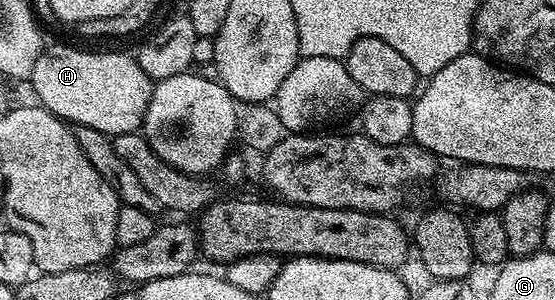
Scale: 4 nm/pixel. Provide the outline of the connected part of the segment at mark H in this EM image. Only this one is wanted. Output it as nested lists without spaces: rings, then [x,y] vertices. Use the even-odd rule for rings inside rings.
[[[53,45],[39,55],[33,68],[31,84],[37,92],[36,100],[62,121],[73,127],[95,127],[95,131],[103,131],[114,138],[124,133],[136,133],[144,126],[155,83],[143,71],[143,67],[139,67],[136,56],[129,54],[128,57],[125,53],[88,53],[85,49],[72,49],[69,45]]]

